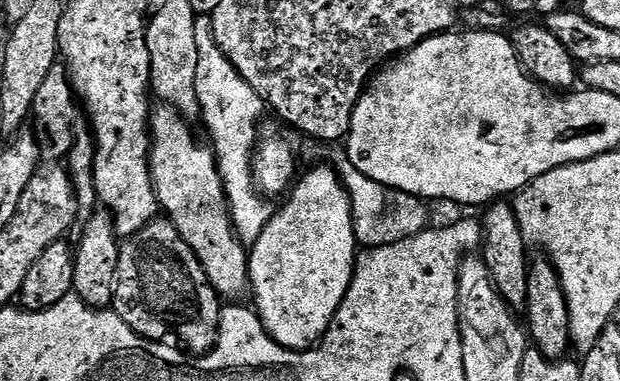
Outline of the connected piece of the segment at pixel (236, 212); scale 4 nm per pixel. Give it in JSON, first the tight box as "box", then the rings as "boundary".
{"box":[196,19,273,246],"boundary":[[[196,19],[197,26],[197,102],[201,113],[202,123],[207,123],[207,132],[211,135],[209,139],[210,147],[215,154],[215,166],[219,170],[219,176],[223,180],[223,189],[227,194],[227,207],[231,210],[231,223],[235,226],[235,234],[239,237],[239,243],[244,246],[250,246],[261,238],[261,230],[270,222],[273,215],[272,201],[264,198],[257,191],[255,180],[251,176],[251,158],[255,155],[255,145],[260,139],[259,119],[265,113],[263,99],[235,73],[233,62],[221,54],[221,46],[213,38],[210,19]]]}

